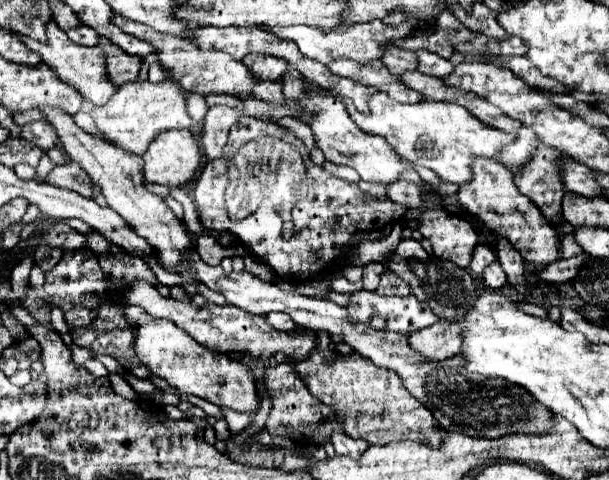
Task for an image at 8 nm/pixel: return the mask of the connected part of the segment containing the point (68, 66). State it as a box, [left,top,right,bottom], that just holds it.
[21,22,117,104]

